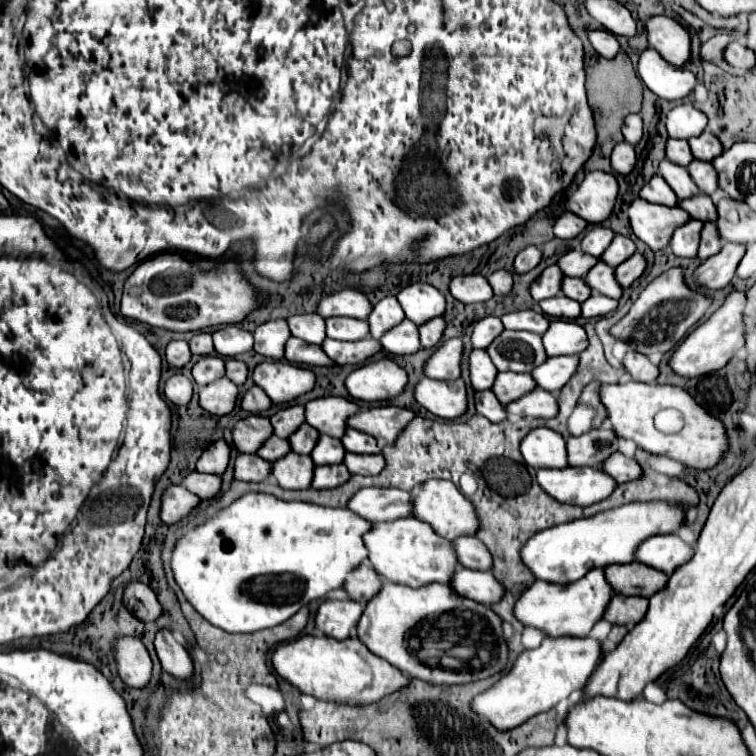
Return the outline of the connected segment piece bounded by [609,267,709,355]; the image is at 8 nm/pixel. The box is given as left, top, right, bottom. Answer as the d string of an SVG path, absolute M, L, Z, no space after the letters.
M675 267L655 277L633 301L629 313L621 321L617 321L609 329L609 333L615 339L625 341L637 353L643 355L667 353L693 329L693 325L703 317L707 307L709 307L709 299L703 297L701 293L689 291L687 285L683 283L681 267Z

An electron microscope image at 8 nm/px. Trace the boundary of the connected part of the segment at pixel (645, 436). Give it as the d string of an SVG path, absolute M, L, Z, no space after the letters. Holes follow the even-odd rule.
M603 383L599 387L599 399L607 409L607 425L621 439L631 439L649 453L667 455L693 469L713 467L725 451L725 429L719 419L709 415L695 399L681 387L657 385L657 383ZM663 409L675 409L681 413L681 429L677 433L663 433L655 427L655 415Z

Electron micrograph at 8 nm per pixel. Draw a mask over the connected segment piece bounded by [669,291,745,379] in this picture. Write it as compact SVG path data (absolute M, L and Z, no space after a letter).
M733 291L727 299L725 305L715 311L703 325L699 325L697 329L693 329L673 351L671 359L669 359L669 367L675 375L683 377L683 379L695 379L707 373L713 373L717 369L721 369L733 355L735 349L743 347L743 321L741 321L741 313L745 309L745 295L739 291Z

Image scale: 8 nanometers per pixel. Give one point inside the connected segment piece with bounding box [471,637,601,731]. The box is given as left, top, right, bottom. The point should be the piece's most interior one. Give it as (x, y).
(539, 679)

